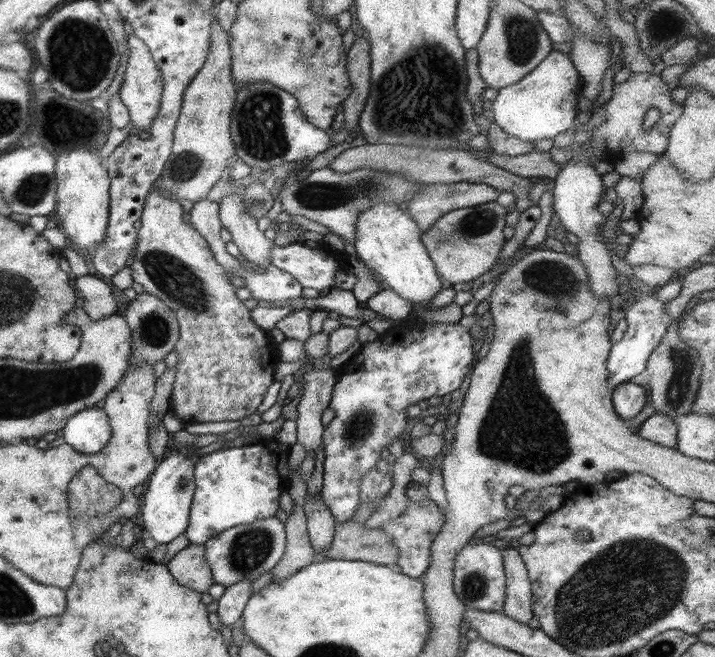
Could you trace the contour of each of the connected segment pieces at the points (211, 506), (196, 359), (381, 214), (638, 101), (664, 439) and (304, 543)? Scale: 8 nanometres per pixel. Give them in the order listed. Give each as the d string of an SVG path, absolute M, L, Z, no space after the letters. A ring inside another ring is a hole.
M276 439L255 441L243 447L228 447L218 449L212 454L203 455L194 466L196 490L194 493L189 525L186 536L190 544L205 544L212 537L220 534L223 530L233 526L248 524L256 519L265 519L274 516L278 512L279 496L290 488L291 480L288 478L290 445L282 444Z
M153 186L149 190L146 197L143 213L138 221L137 231L137 243L136 253L134 254L134 260L131 264L132 278L134 282L142 284L144 290L148 294L156 295L162 299L173 311L176 320L179 324L179 340L175 345L174 351L178 354L178 364L176 366L177 373L174 378L174 385L172 388L171 404L172 411L180 420L183 420L185 424L194 424L197 422L224 422L224 420L241 420L244 416L254 414L258 406L260 406L264 400L264 396L268 392L270 386L275 382L274 369L278 366L280 358L278 358L278 348L273 343L270 334L262 331L260 327L256 326L252 319L250 319L250 309L246 307L243 301L240 301L236 296L236 288L228 282L228 278L235 276L233 272L227 272L223 269L223 266L216 262L213 257L213 252L206 242L206 239L186 220L186 215L182 211L182 205L178 200L169 198L166 195L160 195L158 189Z
M376 203L358 215L355 227L355 243L353 245L357 250L358 257L382 277L386 288L395 290L402 298L409 300L412 304L425 304L440 291L442 282L436 273L435 262L430 258L421 239L424 232L420 230L411 215L406 212L404 206L398 206L396 203Z
M650 72L633 73L632 78L626 82L614 85L612 99L600 108L606 111L606 122L595 129L595 132L600 132L602 137L606 138L605 147L613 160L621 158L622 154L629 150L651 152L657 155L665 152L671 128L682 116L683 111L682 103L680 105L672 103L671 91L662 81L661 75L653 75ZM650 108L660 110L660 120L652 127L651 131L645 131L642 126L644 126L646 112Z
M654 414L646 419L637 435L648 439L650 442L671 449L677 448L678 427L676 421L665 414Z
M294 503L292 512L288 515L285 522L285 531L287 532L287 545L286 552L280 559L280 562L270 570L274 574L273 581L281 581L282 579L288 578L288 575L296 574L304 566L314 563L315 550L312 546L309 532L307 529L307 516L303 507Z

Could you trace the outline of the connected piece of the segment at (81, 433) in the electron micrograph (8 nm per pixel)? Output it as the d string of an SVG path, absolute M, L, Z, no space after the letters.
M95 406L81 410L69 418L63 428L65 443L86 455L100 452L109 443L111 436L108 415L104 409Z

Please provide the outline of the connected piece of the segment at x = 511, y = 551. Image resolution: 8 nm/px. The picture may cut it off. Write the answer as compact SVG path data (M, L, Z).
M513 546L501 549L507 578L506 598L502 612L519 623L526 624L533 617L532 587L529 572L519 550Z

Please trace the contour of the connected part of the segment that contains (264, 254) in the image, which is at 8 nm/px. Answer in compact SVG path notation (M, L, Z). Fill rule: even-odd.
M245 189L226 195L219 204L219 217L222 228L227 228L232 235L232 242L238 247L248 262L259 266L260 270L271 264L271 250L276 246L274 239L268 239L264 231L258 229L254 219L258 213L246 212L242 195Z

